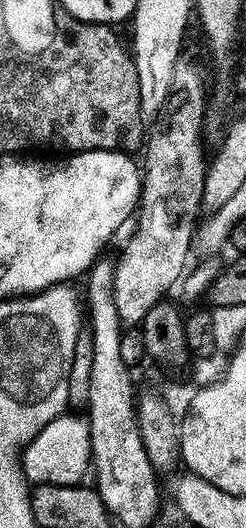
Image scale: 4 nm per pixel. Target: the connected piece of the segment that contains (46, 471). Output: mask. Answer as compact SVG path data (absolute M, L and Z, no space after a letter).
M64 413L35 433L34 438L21 448L22 473L31 484L55 483L69 487L81 484L92 467L90 453L90 424L78 413Z

